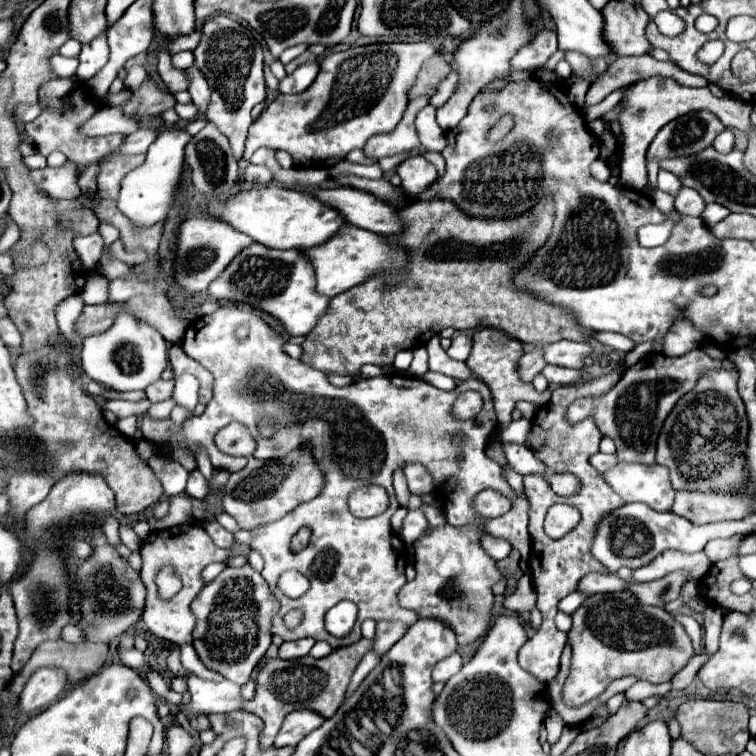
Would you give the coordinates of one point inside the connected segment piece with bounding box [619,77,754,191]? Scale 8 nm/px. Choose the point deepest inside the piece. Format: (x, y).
(649, 104)

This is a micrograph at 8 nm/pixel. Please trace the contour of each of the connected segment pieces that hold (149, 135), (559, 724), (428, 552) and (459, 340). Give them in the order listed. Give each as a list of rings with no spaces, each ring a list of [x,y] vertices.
[[[141,127],[137,129],[135,133],[131,133],[125,141],[125,145],[117,151],[119,155],[135,155],[135,153],[147,153],[149,145],[157,139],[157,131],[155,129],[149,129],[149,127]]]
[[[549,709],[549,715],[547,715],[547,721],[545,721],[545,727],[547,727],[547,733],[549,733],[547,741],[553,745],[553,743],[561,737],[561,731],[565,729],[565,721],[563,721],[553,709]]]
[[[445,525],[441,529],[429,529],[429,533],[425,537],[415,541],[417,577],[413,581],[409,581],[405,587],[401,587],[401,591],[399,591],[399,603],[403,605],[403,609],[415,611],[419,615],[419,619],[445,621],[445,625],[449,625],[455,631],[459,647],[473,643],[489,629],[489,621],[493,617],[493,607],[495,607],[495,595],[493,595],[491,587],[493,587],[493,583],[497,583],[501,579],[501,571],[497,569],[495,561],[481,549],[481,545],[477,545],[481,535],[483,535],[483,531],[479,527]]]
[[[461,333],[461,335],[453,337],[452,343],[446,352],[451,358],[467,358],[472,349],[472,342],[472,339]]]

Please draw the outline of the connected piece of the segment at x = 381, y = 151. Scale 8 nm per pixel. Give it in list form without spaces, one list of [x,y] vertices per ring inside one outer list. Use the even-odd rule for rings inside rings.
[[[419,95],[413,97],[407,105],[407,111],[401,119],[401,123],[395,127],[395,131],[391,133],[383,133],[377,137],[371,137],[363,151],[371,157],[371,159],[381,159],[381,157],[391,157],[391,155],[399,155],[405,151],[415,151],[421,147],[419,137],[417,137],[417,129],[415,129],[415,115],[429,103],[429,95]]]

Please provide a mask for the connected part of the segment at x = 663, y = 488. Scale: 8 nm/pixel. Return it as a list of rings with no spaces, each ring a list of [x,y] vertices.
[[[619,463],[607,471],[605,481],[619,493],[625,503],[645,503],[655,511],[671,511],[675,501],[675,489],[669,481],[669,469],[661,465],[637,465]]]

